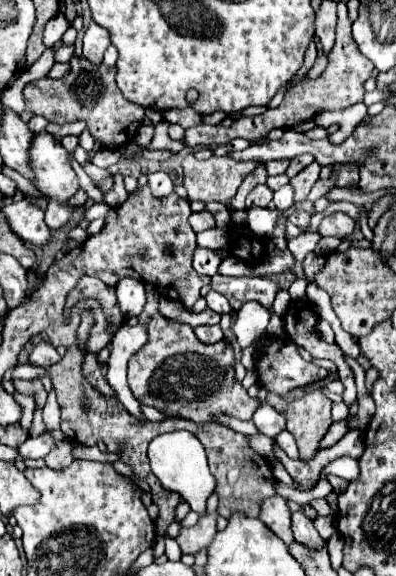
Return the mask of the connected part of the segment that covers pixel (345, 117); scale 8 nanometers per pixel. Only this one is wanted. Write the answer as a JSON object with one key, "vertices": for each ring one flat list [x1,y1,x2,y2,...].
{"vertices":[[358,102,346,110,338,110,338,112,324,112,318,122,320,124,340,124,340,130,336,134,330,136,332,142,344,142,344,138,354,130,354,126,358,126,362,122,362,118,368,114,368,106,364,102]]}

